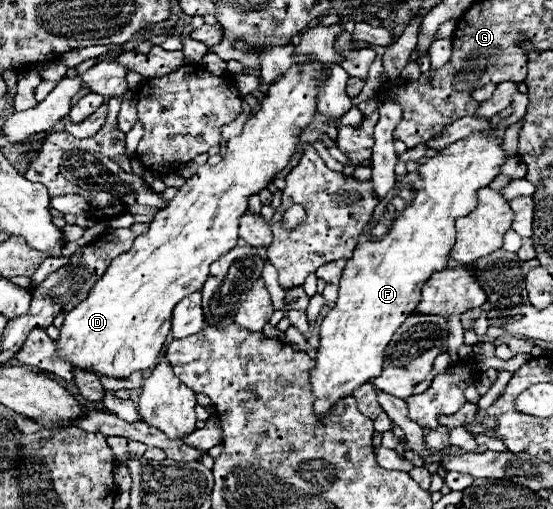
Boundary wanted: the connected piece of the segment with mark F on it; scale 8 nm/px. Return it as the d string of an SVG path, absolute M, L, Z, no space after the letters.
M492 129L488 133L476 131L444 147L416 171L398 179L390 195L376 205L344 269L340 297L320 325L316 367L310 373L316 395L314 411L318 415L328 413L334 401L350 395L372 377L378 377L384 349L396 329L420 303L422 285L432 273L448 265L450 249L456 241L454 221L472 213L478 203L476 191L488 187L500 175L500 167L508 159L502 143L504 139L498 139Z

